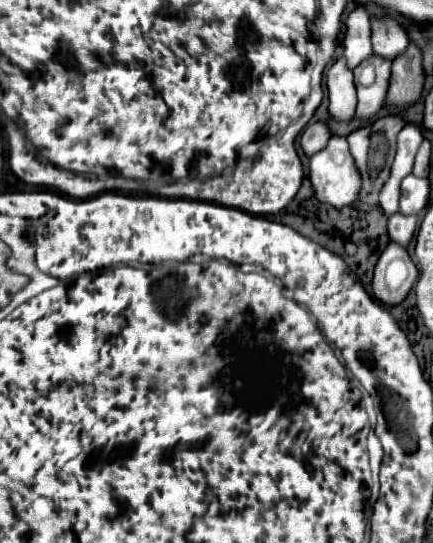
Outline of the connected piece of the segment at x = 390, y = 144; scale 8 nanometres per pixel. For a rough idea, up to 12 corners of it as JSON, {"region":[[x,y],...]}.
{"region":[[390,113],[348,135],[362,173],[360,209],[370,211],[390,175],[406,125]]}

